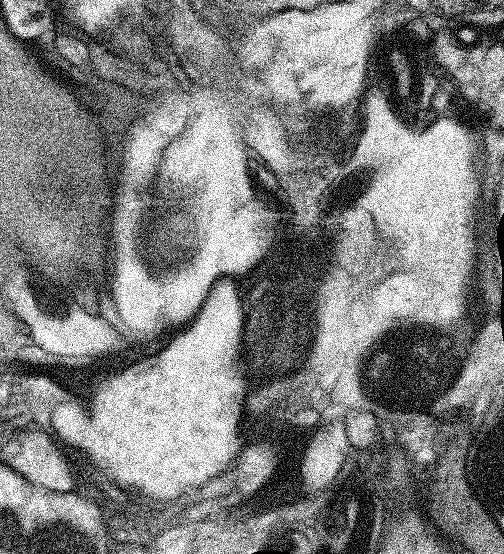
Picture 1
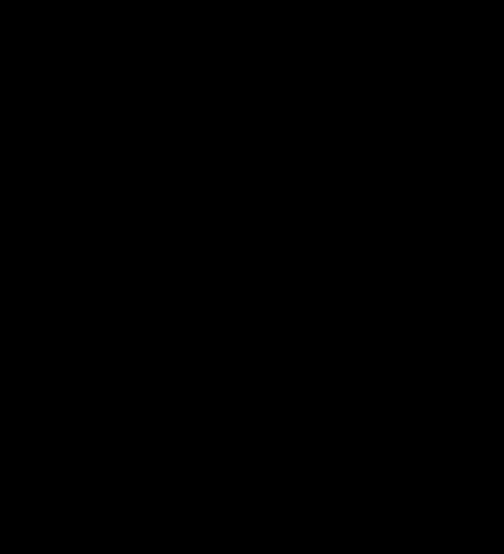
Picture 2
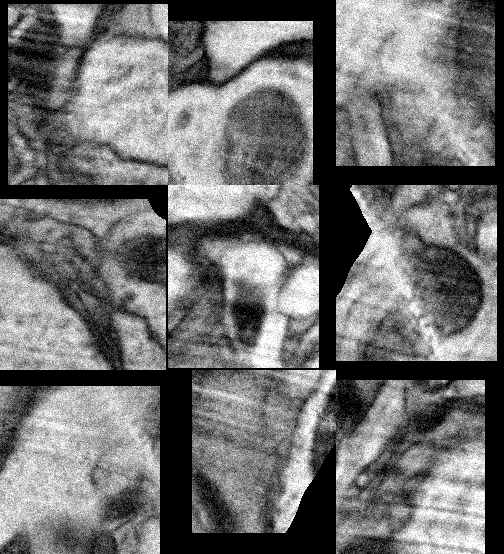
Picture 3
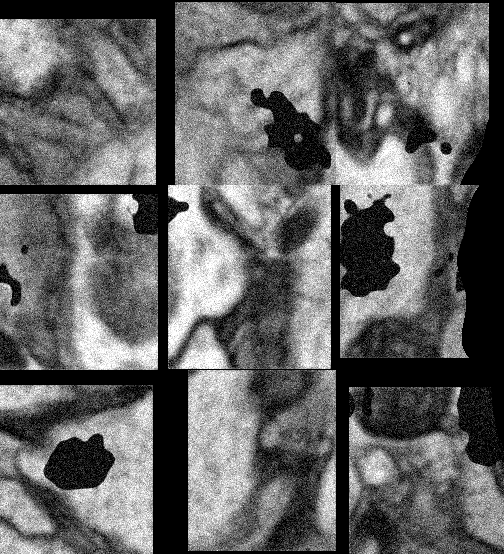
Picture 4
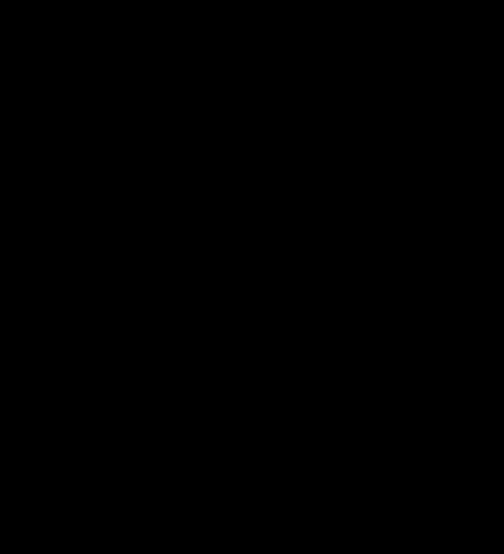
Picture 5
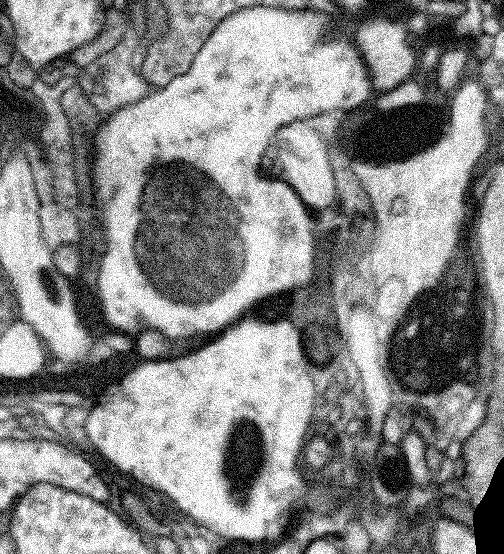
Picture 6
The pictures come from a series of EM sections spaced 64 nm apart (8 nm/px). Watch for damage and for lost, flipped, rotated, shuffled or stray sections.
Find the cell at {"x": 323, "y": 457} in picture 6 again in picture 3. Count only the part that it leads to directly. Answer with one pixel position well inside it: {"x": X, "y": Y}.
{"x": 409, "y": 463}

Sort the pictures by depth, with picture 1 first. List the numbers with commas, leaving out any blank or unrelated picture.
1, 4, 3, 6

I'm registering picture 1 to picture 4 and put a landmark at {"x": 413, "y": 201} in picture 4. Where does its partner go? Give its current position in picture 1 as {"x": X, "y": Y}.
{"x": 444, "y": 193}

